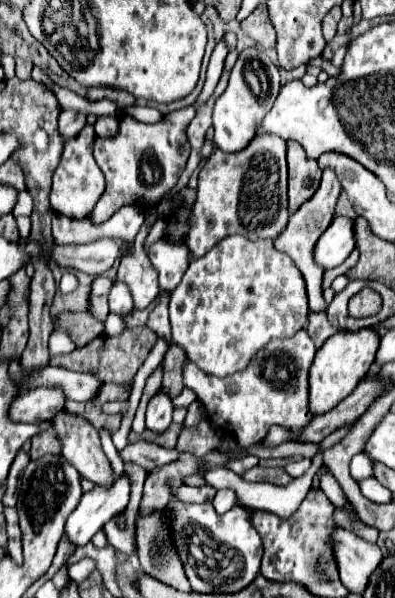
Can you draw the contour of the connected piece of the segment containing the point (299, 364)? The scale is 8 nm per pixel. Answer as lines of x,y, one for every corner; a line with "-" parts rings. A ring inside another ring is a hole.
300,329
294,337
270,341
252,357
246,369
236,371
234,375
206,375
194,363
186,361
182,377
184,385
192,389
198,401
204,405
210,423
216,423
216,427
220,429
228,429
228,433
234,435
240,447
262,443
272,425
290,429
292,441
302,441
302,429
308,427
308,421
312,421
312,413
308,411
308,371
312,367
316,351
318,349
310,335
-
270,361
274,365
274,371
270,369

